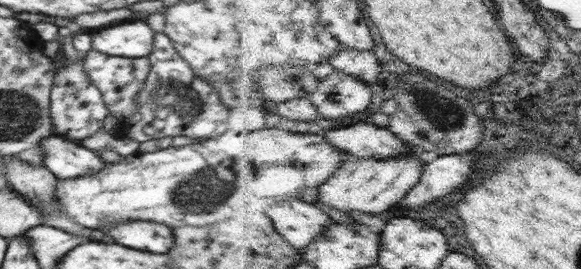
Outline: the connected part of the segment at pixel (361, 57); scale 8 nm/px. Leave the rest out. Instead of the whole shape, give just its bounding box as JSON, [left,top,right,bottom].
[331,48,383,85]

